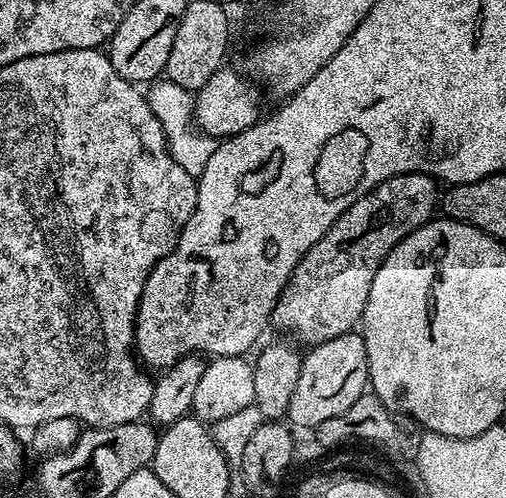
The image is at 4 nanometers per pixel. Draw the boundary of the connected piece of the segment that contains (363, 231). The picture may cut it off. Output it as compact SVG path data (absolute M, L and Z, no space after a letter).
M408 172L395 178L387 178L387 182L363 194L363 198L354 202L333 223L331 230L327 230L327 234L323 234L323 238L319 238L319 242L315 242L315 246L311 246L311 250L303 254L299 266L295 266L287 286L277 299L270 323L281 330L289 328L288 335L305 346L322 344L331 338L339 338L339 334L354 331L360 325L361 315L367 306L371 282L375 282L375 274L379 274L379 266L383 266L387 254L391 254L391 250L395 250L395 246L399 246L399 242L403 242L407 234L419 230L419 226L434 219L439 208L437 187L438 181L430 173Z

